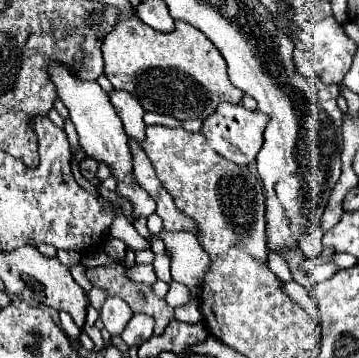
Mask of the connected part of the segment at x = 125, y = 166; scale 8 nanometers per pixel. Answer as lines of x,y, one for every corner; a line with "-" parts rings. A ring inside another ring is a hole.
51,65
49,75
59,89
59,99
65,103
65,107
71,113
71,121
77,129
79,145
85,151
85,155
93,157
99,163
105,163
111,169
111,175
117,179
117,195
131,203
133,219
149,217
155,211
156,204
153,203
151,195
137,183
137,179
133,175
133,161
131,161
131,151
127,149
127,135
123,131
121,119
119,119
115,107
111,105
107,93
97,85
97,81
81,83
81,79
71,75
71,71
67,67

